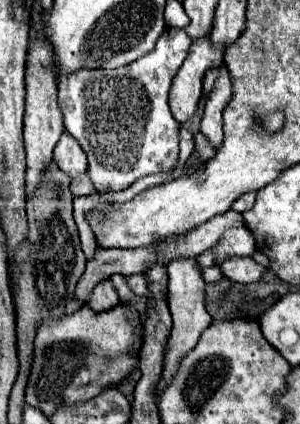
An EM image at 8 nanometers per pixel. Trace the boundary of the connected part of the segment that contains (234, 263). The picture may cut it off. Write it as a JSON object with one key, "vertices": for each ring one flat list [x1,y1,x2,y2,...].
{"vertices":[[246,256,246,258,226,258,226,262,220,262,218,266,220,266,220,272,226,278,230,278,234,282,242,282,242,284,256,282,264,274,264,266,254,262,252,256]]}

